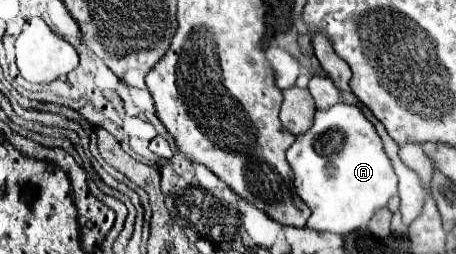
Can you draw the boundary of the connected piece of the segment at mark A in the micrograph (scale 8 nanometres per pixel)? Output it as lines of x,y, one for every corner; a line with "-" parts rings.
336,103
326,111
316,111
310,129
296,135
296,141
286,151
286,159
294,173
294,191
312,211
306,223
308,229
330,231
338,235
364,229
374,209
386,207
390,197
398,195
398,177
390,165
390,159
384,153
382,139
378,137
374,125
354,105

